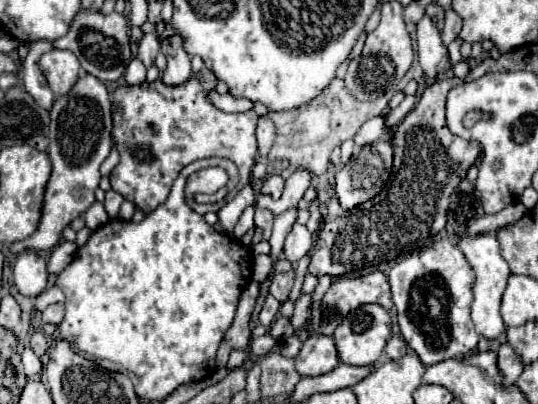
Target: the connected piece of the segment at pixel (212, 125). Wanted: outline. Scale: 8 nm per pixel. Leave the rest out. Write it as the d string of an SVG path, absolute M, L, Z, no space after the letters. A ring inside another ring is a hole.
M203 70L201 78L191 78L181 86L167 86L165 90L157 90L157 84L145 84L143 82L139 86L125 86L123 84L113 92L113 106L115 106L113 138L115 138L115 144L119 148L121 162L111 172L111 186L123 198L131 200L137 208L141 208L145 214L153 212L161 202L165 202L177 174L187 164L191 164L195 160L201 160L201 158L211 158L211 156L229 158L231 162L235 162L235 166L239 168L239 174L241 174L239 186L231 194L227 194L227 198L223 202L215 204L213 212L219 212L249 182L249 174L251 174L251 168L253 168L255 158L257 158L255 128L257 128L259 116L255 114L255 110L247 110L247 112L239 112L239 114L227 114L227 112L217 110L205 98L205 92L213 90L215 84L217 84L217 78L213 76L213 72Z

